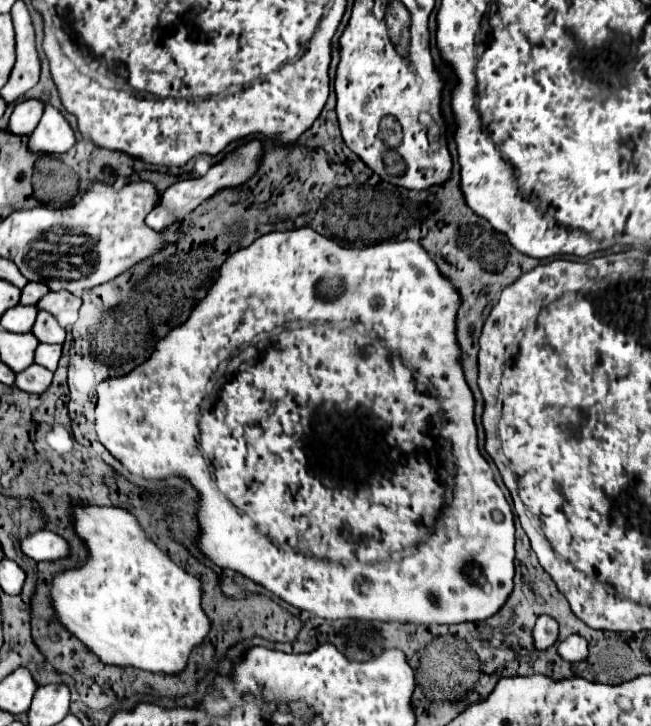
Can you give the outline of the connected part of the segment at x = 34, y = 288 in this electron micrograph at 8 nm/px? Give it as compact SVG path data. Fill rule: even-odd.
M29 282L23 290L21 290L21 300L19 304L37 304L45 294L49 292L49 288L45 288L45 284L41 282Z

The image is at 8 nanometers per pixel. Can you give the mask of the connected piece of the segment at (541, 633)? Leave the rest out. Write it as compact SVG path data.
M539 616L537 624L533 628L533 644L535 650L547 650L557 642L559 624L551 616Z

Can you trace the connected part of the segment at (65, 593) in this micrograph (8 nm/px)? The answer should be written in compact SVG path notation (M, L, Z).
M77 504L75 508L71 508L71 520L73 520L73 530L75 534L83 540L83 544L87 546L87 560L83 566L79 568L73 568L73 570L65 570L65 572L59 572L53 576L53 582L51 582L51 608L55 610L55 620L65 626L67 632L71 632L91 654L95 654L103 664L109 664L109 666L117 666L117 668L127 668L127 666L133 666L133 668L139 668L139 670L149 670L153 674L167 674L167 676L177 676L181 674L185 668L187 668L187 660L189 660L189 654L195 646L203 644L205 636L209 634L211 630L211 620L207 618L207 614L203 612L201 608L201 596L203 596L203 590L201 590L201 582L191 576L189 572L185 572L183 568L179 568L167 552L163 552L149 536L147 532L141 528L139 520L135 518L135 514L131 510L125 510L125 508L115 508L115 506L97 506L97 504Z

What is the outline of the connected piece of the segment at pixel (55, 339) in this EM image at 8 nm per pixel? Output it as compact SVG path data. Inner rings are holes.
M39 310L37 314L37 320L31 328L31 332L35 334L35 338L43 344L63 344L65 340L65 330L57 324L57 320L45 312L45 310Z

